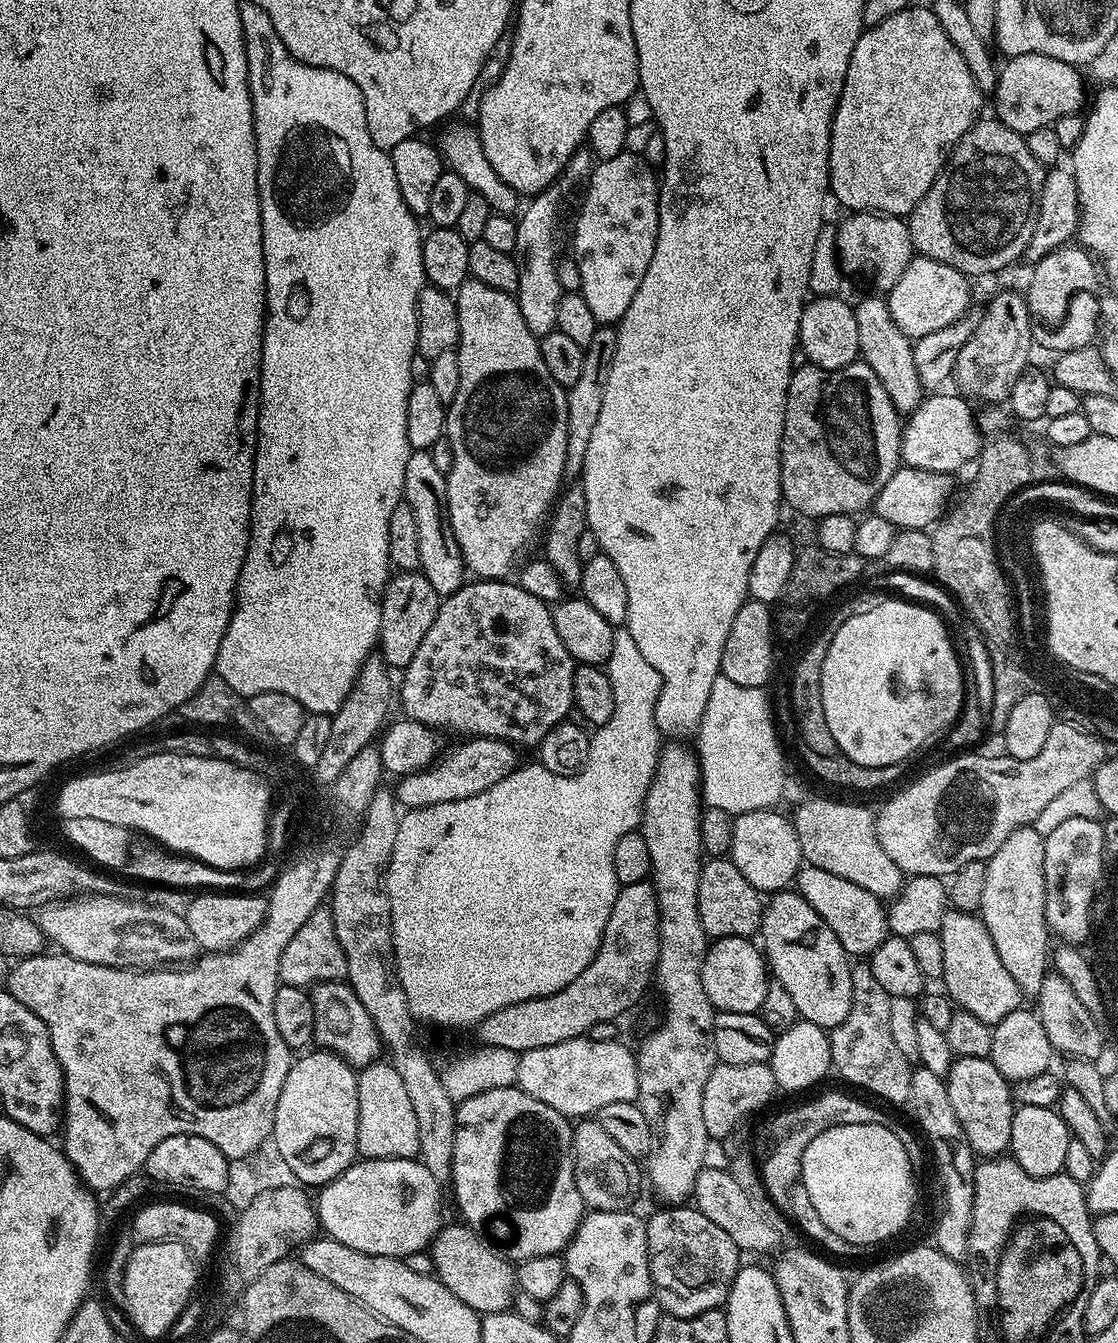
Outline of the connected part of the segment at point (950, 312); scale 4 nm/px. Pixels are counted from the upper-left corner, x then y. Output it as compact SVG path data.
M913 255L906 270L902 270L902 278L898 278L886 293L890 318L894 318L898 330L913 341L926 334L934 334L934 330L950 326L969 311L972 288L968 284L971 284L969 277L954 266L946 266L946 262L938 262L934 258Z

